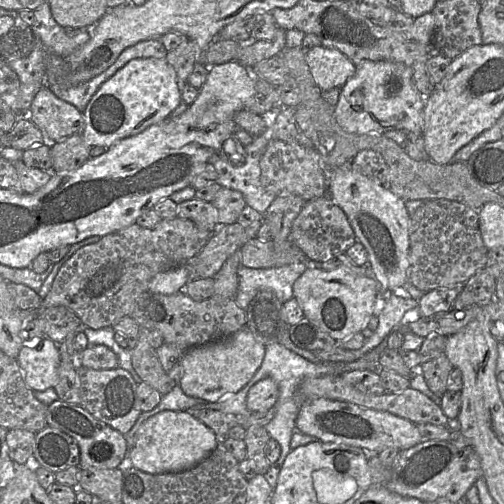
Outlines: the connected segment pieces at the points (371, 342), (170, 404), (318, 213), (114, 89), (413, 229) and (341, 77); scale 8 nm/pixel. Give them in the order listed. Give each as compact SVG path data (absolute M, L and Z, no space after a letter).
M388 290L384 291L386 303L379 314L379 324L370 338L365 338L364 345L359 349L360 357L378 346L392 332L392 329L399 325L406 311L416 308L418 301L412 298L396 296Z
M178 384L169 393L162 395L160 403L151 411L142 412L130 431L123 434L127 442L128 455L120 463L119 469L124 471L133 466L129 458L129 452L134 445L135 435L143 422L164 410L186 411L190 408L206 408L207 403L203 399L187 396Z
M329 196L305 203L292 224L289 239L303 252L310 263L322 263L336 254L346 253L357 241L346 214Z
M136 58L129 61L112 77L105 81L92 96L84 110L84 128L81 136L90 147L101 146L109 149L119 141L137 135L148 127L169 118L182 101L176 73L165 59Z
M425 201L410 216L408 281L426 292L436 288L463 287L479 270L486 268L488 249L479 230L478 211L456 201Z
M323 45L305 54L311 75L322 91L341 88L356 72L355 65L343 53Z

